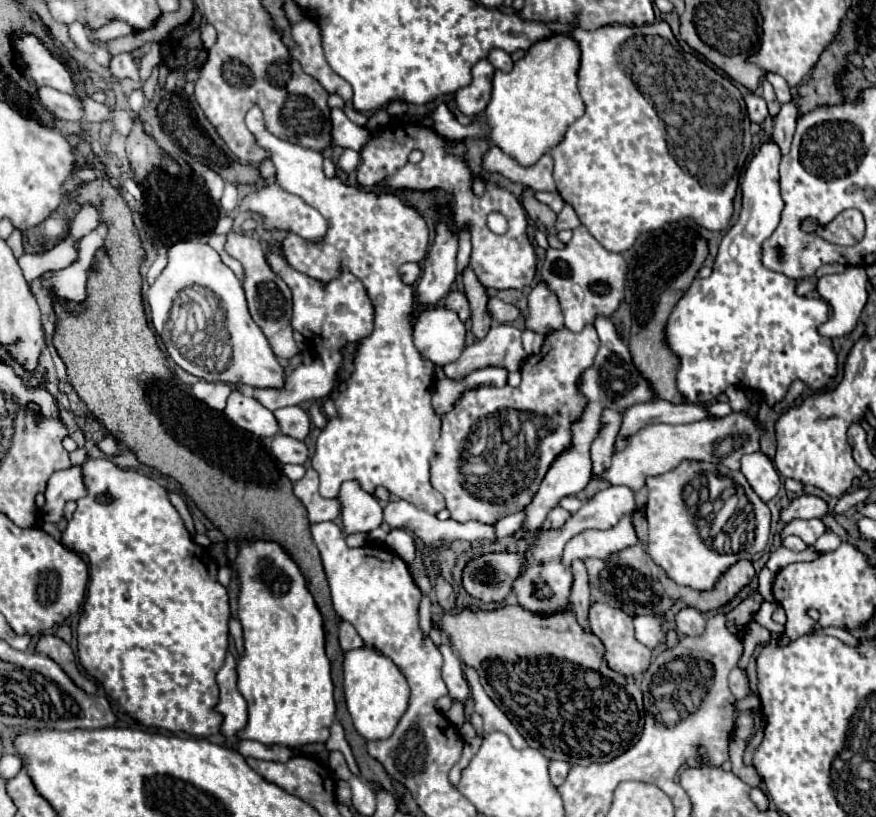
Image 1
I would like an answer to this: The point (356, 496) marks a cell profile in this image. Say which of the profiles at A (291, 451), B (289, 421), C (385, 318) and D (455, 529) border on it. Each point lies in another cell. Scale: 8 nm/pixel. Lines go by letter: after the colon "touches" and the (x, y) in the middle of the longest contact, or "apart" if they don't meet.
A: apart
B: apart
C: touches (358, 485)
D: touches (382, 514)

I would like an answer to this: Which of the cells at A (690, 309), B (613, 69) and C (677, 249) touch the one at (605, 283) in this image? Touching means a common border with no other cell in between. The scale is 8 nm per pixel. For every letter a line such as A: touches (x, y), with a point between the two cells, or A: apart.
A: apart
B: touches (598, 240)
C: touches (627, 267)

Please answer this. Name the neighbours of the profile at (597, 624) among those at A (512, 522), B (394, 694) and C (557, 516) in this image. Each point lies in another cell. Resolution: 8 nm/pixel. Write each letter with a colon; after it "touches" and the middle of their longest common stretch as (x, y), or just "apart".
A: apart
B: apart
C: apart

